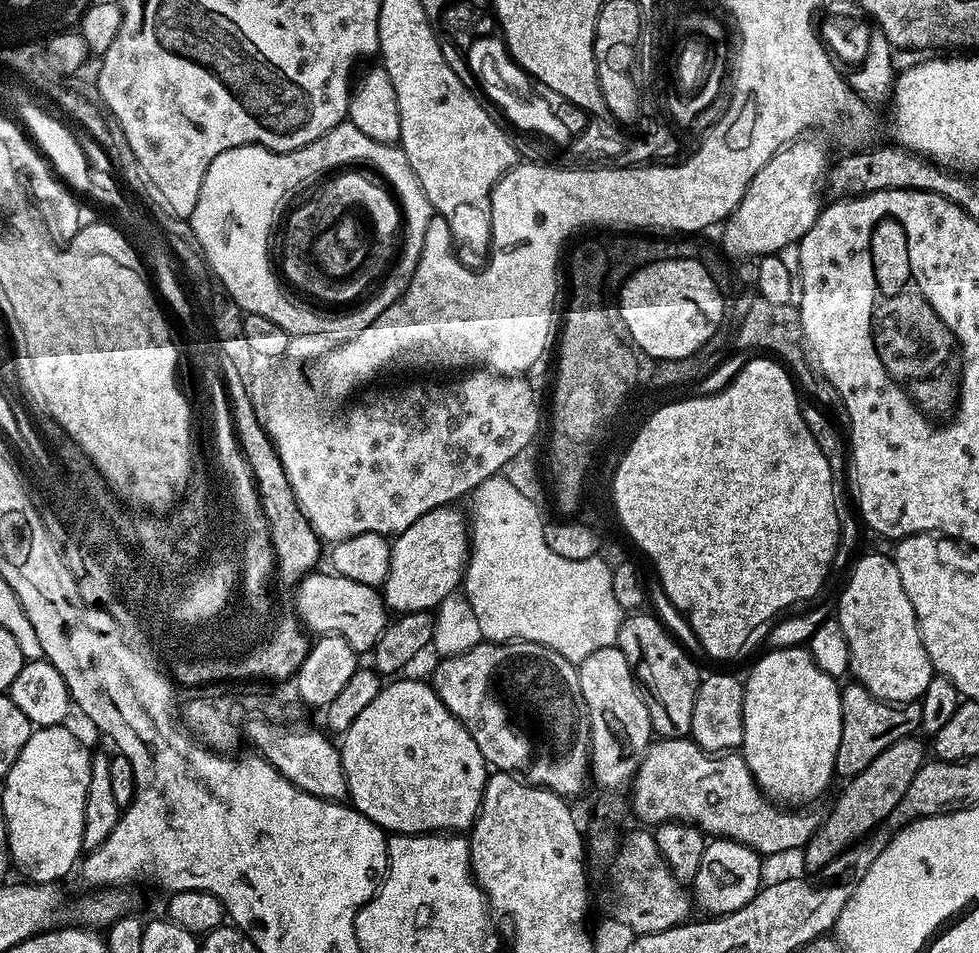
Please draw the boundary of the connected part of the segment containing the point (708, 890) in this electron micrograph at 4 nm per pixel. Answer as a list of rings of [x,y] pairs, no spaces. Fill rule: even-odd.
[[[712,838],[705,843],[702,854],[702,866],[698,866],[698,874],[694,881],[694,900],[705,908],[705,913],[713,917],[725,916],[738,911],[746,902],[756,897],[762,887],[762,857],[753,848],[739,844],[736,840]]]

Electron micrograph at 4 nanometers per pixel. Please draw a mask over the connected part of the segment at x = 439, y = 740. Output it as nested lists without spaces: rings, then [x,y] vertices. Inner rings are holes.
[[[396,680],[393,684],[385,683],[380,693],[356,718],[351,726],[342,733],[339,741],[340,761],[344,777],[348,783],[347,799],[351,807],[355,808],[361,816],[370,818],[388,834],[423,834],[426,832],[443,833],[445,830],[468,830],[476,823],[476,815],[480,812],[480,803],[484,797],[484,787],[490,775],[489,765],[484,759],[482,750],[478,750],[478,742],[474,742],[471,736],[454,714],[438,698],[438,694],[432,689],[431,683],[420,680]]]

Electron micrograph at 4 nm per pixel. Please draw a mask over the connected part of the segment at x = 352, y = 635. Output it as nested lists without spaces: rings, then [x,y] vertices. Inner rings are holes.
[[[313,570],[295,585],[296,588],[296,612],[299,623],[309,633],[331,634],[346,638],[346,642],[358,654],[369,653],[376,644],[376,640],[382,634],[382,630],[390,623],[390,612],[386,607],[386,601],[373,585],[354,582],[345,576],[337,576],[331,571]]]

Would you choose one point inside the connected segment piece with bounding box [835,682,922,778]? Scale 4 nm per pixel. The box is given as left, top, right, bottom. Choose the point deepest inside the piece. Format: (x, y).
(869, 725)

